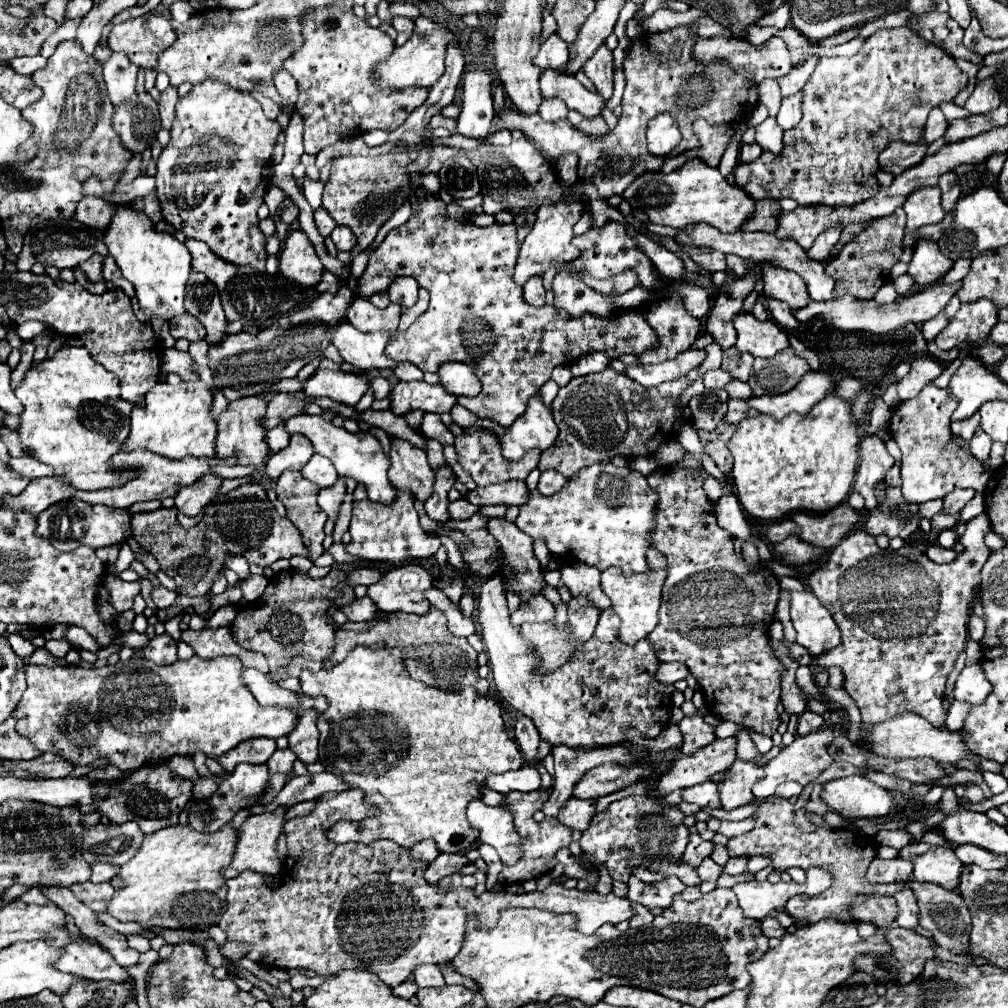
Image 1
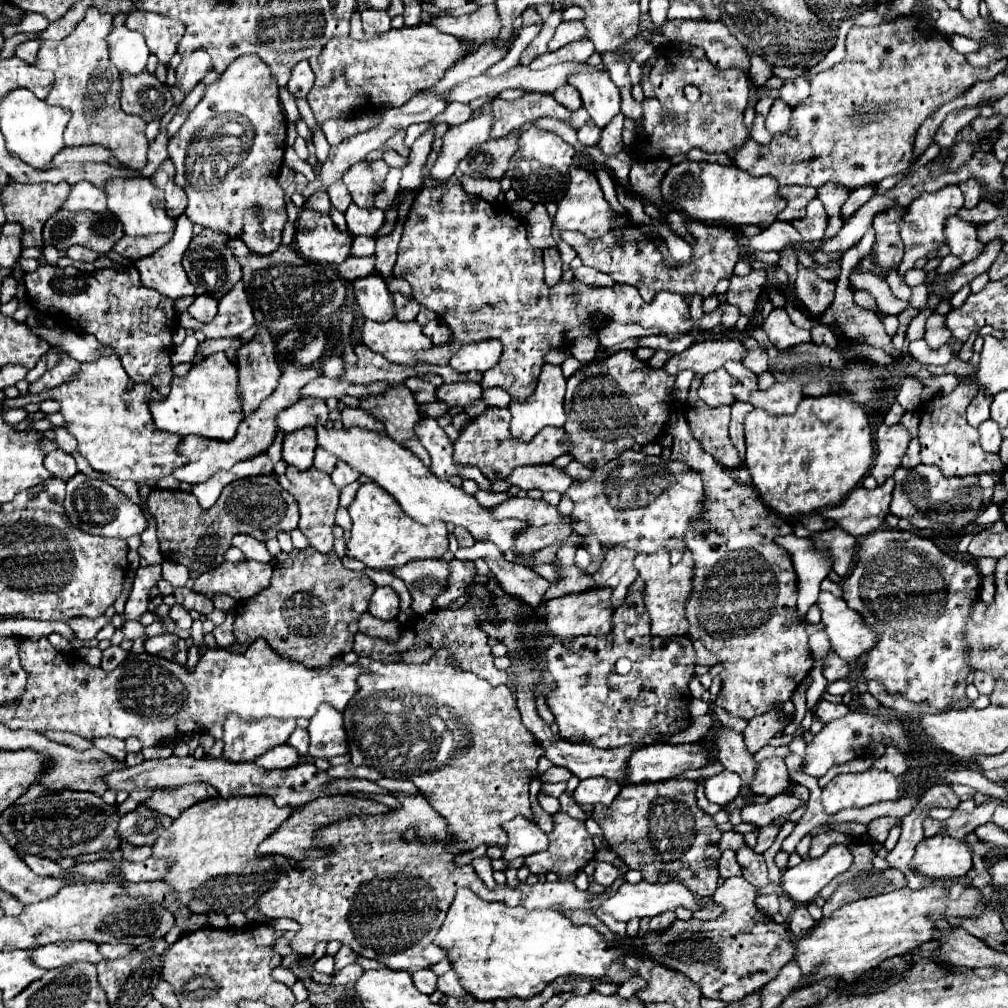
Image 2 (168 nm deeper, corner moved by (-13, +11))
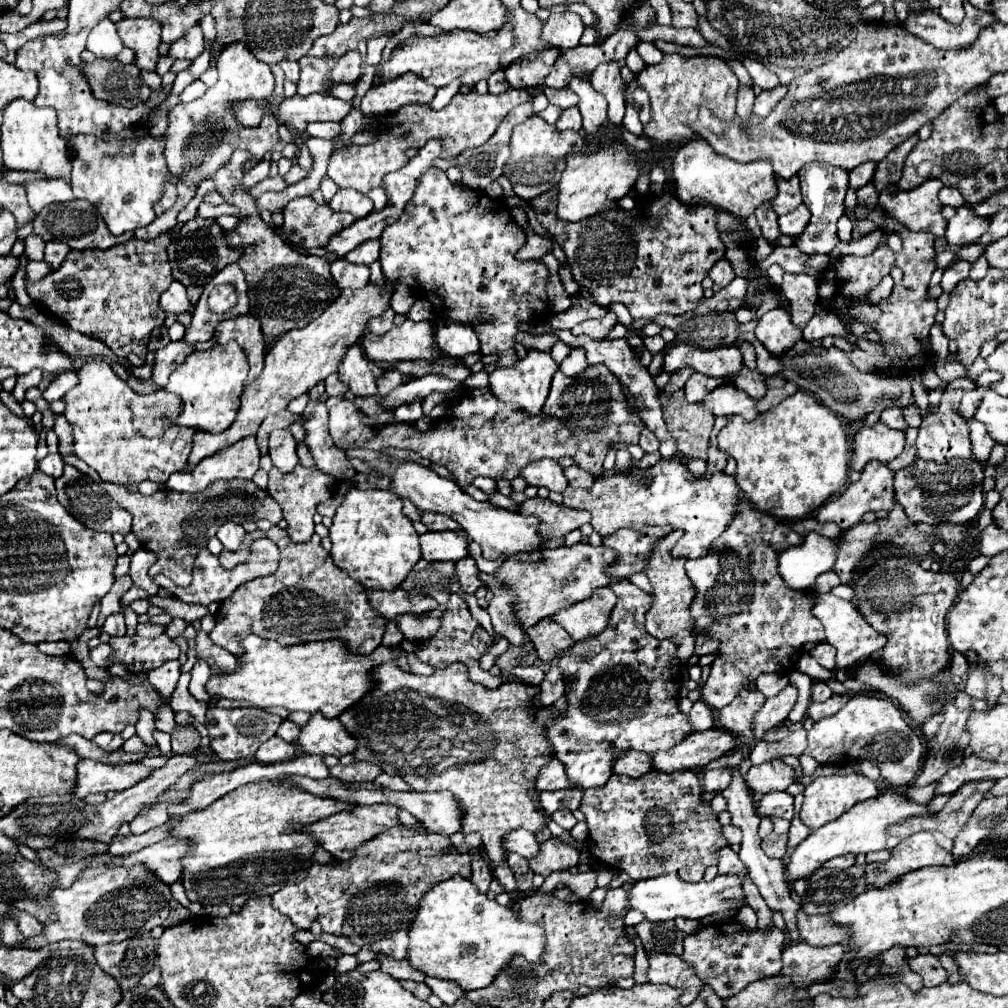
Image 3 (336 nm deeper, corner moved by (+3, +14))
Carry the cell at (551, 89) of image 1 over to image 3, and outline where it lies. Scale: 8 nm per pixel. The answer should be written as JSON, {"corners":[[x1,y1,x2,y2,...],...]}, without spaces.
{"corners":[[574,76,568,82,568,88,574,94,578,94,578,98,580,98,578,108,580,108,580,114,582,114,584,130,588,134,596,132,600,128,600,124,606,120,606,100,604,100,604,96,594,90,590,80,584,80,584,78,578,78,578,76]]}

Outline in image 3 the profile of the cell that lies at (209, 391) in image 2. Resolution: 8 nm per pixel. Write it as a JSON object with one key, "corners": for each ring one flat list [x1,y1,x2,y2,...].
{"corners":[[230,342,226,346,214,346,204,352,192,352,182,366,178,366,170,374,170,382,164,386,166,392,176,392,182,398,182,408,176,418,164,416,162,422,166,426,178,424,178,426,190,426,208,434,220,434,224,432,236,418,236,412,240,408,240,394,242,394,242,382,248,376,248,362,244,358,244,352,236,342]]}

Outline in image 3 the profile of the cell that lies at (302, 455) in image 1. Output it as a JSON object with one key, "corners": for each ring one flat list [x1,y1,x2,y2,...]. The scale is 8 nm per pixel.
{"corners":[[288,430,282,432,274,432,270,434,270,458,274,462,274,466,280,472,288,472,298,464,298,456,296,456,296,440,292,438,292,434]]}

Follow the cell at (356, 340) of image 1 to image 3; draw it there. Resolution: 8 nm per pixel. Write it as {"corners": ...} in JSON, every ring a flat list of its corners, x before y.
{"corners":[[406,320,400,326,392,326,386,334,366,332,360,338,360,346,372,362,394,364,400,360,428,360,428,362,436,360,436,356,432,354,432,322,428,322,428,320,422,320,422,322]]}

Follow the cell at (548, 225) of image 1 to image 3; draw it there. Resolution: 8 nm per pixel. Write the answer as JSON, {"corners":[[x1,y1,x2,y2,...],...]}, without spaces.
{"corners":[[612,144,608,148,602,148,594,154,570,154,566,156,566,168,562,172,562,178,558,182,558,218,566,222,580,222,586,220,594,214,600,214,610,208,618,208,616,200,620,200,628,190,634,186,638,178,638,166,636,166,636,156,630,154,630,150,624,144]]}

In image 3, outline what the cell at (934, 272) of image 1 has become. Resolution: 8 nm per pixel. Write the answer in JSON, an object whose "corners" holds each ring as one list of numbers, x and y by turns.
{"corners":[[944,206,942,214,948,222,946,224,946,242,950,246,972,244,988,230,990,220,976,216,976,212,970,206,960,206,960,208]]}

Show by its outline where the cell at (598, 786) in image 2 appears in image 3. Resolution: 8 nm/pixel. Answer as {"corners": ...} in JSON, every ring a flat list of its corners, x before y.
{"corners":[[618,580,610,584,618,602,610,614,610,622,598,636,590,640,574,642,572,648,562,652,560,668,566,680,566,702,568,708,554,718,554,724,546,730,548,740,554,746,556,758,566,766,566,776,570,784,578,790,602,788,612,776,612,754,616,750,640,750,654,754,658,750,668,750,684,736,688,736,690,724,688,716,678,710,678,698,682,688,682,662,676,656,676,646,672,642,662,642,652,638,644,628,644,614,648,610,650,596,634,586,632,582]]}

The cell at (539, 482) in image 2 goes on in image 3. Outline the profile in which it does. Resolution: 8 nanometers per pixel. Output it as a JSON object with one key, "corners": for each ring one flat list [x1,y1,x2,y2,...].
{"corners":[[536,460,520,470,520,476,528,482,528,486,546,486,552,492,564,492,568,480,558,466,556,460]]}

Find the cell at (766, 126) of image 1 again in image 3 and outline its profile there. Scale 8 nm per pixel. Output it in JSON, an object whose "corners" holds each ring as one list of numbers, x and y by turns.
{"corners":[[778,86,778,88,772,88,768,92,762,92,760,96,756,96,756,102,754,102,754,114,764,118,772,112,772,108,784,98,786,94,786,86]]}

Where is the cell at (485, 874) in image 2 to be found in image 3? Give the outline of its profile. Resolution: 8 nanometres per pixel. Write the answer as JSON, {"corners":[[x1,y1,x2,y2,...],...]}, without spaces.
{"corners":[[480,854,472,856,472,878,470,880,480,892,488,892,488,886,492,880,492,866]]}

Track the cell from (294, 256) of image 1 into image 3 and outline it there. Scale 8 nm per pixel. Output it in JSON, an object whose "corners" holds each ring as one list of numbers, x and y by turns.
{"corners":[[294,198,284,206,282,232,292,246,312,250,324,248,332,236,354,220,352,214,336,214,328,204,316,204,312,198]]}

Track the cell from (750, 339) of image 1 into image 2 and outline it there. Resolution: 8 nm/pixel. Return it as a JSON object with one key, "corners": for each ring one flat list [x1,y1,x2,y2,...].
{"corners":[[774,309,768,315,768,319,764,321,762,329,768,333,770,343,780,351,784,351,788,347,794,347,794,345,800,345,800,343,812,341,810,331,796,327,790,321,790,317,788,317,788,313,784,309]]}

